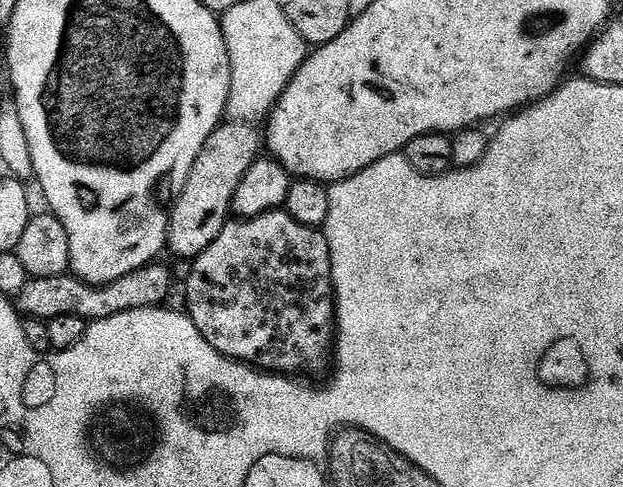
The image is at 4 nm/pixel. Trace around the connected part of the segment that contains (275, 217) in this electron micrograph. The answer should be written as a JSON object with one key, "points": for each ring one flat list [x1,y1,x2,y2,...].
{"points":[[285,210,235,218,219,237,195,257,187,280,186,315,201,330,205,342,228,360,237,360,272,374,328,371,333,360,335,288,331,284,331,255,320,229,301,226]]}

